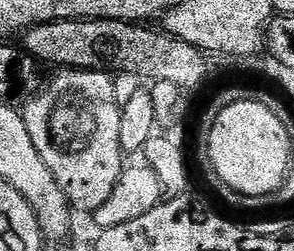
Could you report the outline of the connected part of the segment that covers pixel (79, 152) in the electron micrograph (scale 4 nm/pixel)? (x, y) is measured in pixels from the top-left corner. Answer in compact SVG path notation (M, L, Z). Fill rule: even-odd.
M62 68L55 74L58 75L47 86L45 83L25 103L26 107L21 107L20 113L28 128L28 136L32 136L32 144L36 144L36 152L40 152L40 160L44 160L44 164L48 164L52 171L52 176L56 176L56 184L60 184L71 207L75 211L93 212L100 208L100 204L107 202L108 196L112 196L112 188L116 188L124 169L124 155L120 144L122 107L113 99L114 79L109 73Z

